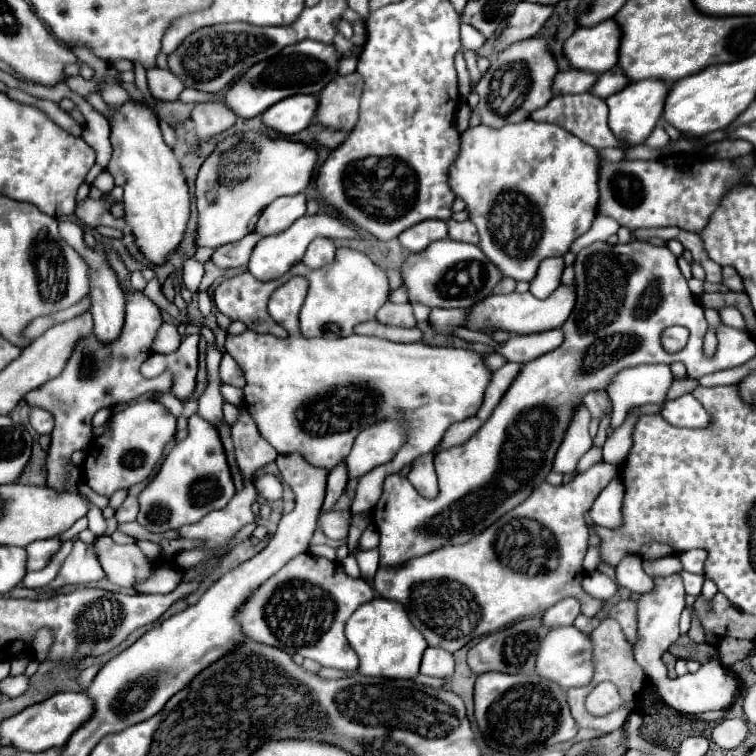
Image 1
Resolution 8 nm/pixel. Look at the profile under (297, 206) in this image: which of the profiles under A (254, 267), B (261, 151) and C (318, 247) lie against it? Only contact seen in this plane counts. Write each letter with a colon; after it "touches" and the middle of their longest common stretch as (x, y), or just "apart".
A: touches (284, 230)
B: touches (271, 202)
C: apart

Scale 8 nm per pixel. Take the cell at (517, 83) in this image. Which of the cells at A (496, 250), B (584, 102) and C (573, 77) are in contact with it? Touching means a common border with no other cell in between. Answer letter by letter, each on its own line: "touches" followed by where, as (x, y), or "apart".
A: touches (504, 125)
B: touches (541, 106)
C: touches (552, 83)

